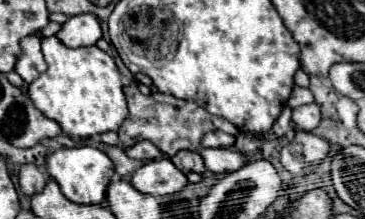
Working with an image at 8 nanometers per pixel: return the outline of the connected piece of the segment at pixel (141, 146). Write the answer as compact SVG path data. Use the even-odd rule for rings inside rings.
M139 140L135 142L133 146L125 148L125 154L129 158L137 158L137 160L155 160L155 158L161 158L161 150L157 150L155 144L151 144L149 140Z

